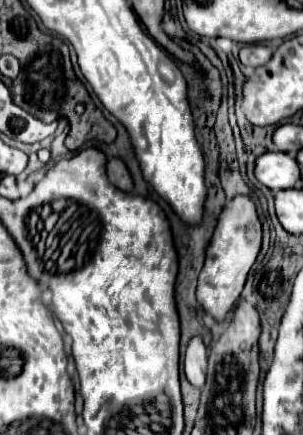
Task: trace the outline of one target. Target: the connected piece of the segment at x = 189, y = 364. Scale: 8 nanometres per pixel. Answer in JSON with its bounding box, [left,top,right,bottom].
[184,336,206,388]

